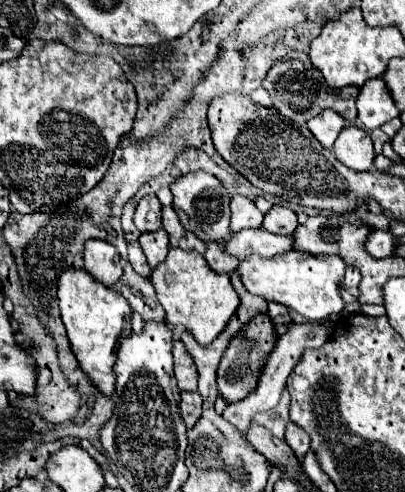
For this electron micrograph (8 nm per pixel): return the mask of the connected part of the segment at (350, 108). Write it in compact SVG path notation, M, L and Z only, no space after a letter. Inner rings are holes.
M299 53L297 59L291 59L291 57L279 59L271 67L271 71L267 73L267 77L263 81L263 87L269 91L275 109L279 113L283 113L289 121L295 121L299 125L303 125L311 117L319 115L323 109L333 109L333 111L341 113L341 117L347 123L357 117L355 97L359 93L359 87L343 87L339 91L327 89L327 83L323 81L323 75L319 73L319 69L315 69L315 65L311 65L307 53Z

